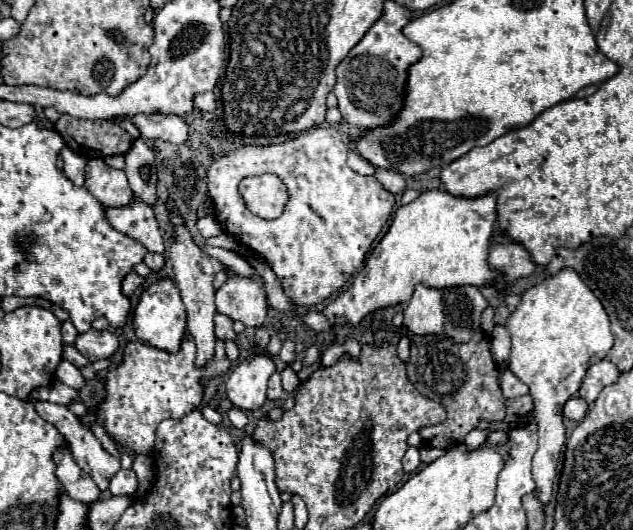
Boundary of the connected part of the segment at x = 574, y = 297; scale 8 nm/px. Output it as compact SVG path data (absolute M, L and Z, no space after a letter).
M562 269L562 271L558 271L558 275L552 275L546 281L530 287L526 293L522 293L516 311L506 321L506 329L512 335L512 355L510 355L508 369L522 383L528 385L530 395L534 399L532 417L538 423L540 439L538 439L538 451L532 459L532 479L536 483L538 501L542 505L546 505L552 499L552 491L554 491L556 477L558 477L556 465L560 459L560 451L566 443L566 431L564 431L564 423L562 423L564 403L570 397L576 397L582 377L586 375L588 367L606 357L606 353L614 345L614 337L610 333L610 321L608 321L608 315L606 315L600 299L582 283L580 275L574 269Z

